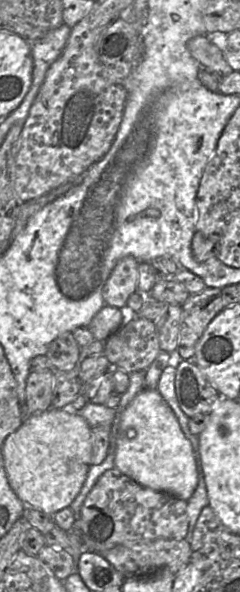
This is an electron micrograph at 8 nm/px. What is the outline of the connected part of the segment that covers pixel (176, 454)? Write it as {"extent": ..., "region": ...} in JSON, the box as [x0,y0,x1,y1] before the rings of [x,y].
{"extent":[115,388,198,501],"region":[[[143,388],[121,417],[115,451],[115,468],[139,484],[188,501],[198,484],[191,442],[157,389]]]}

